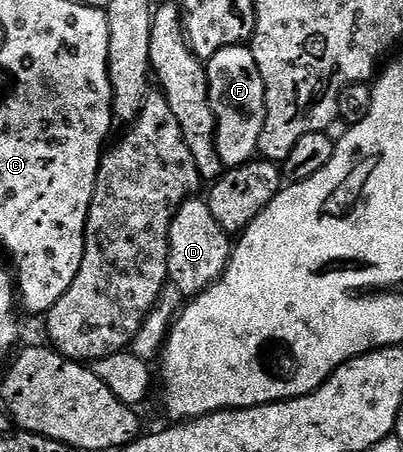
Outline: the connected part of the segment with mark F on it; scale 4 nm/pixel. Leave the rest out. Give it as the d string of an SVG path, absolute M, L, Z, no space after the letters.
M233 44L207 61L209 101L217 123L217 153L226 169L248 164L258 155L259 134L265 121L265 83L252 47Z

